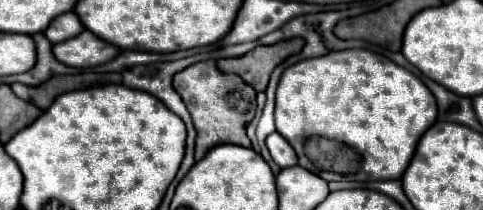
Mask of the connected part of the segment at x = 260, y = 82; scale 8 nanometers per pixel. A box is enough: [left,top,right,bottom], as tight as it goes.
[218,38,306,92]

